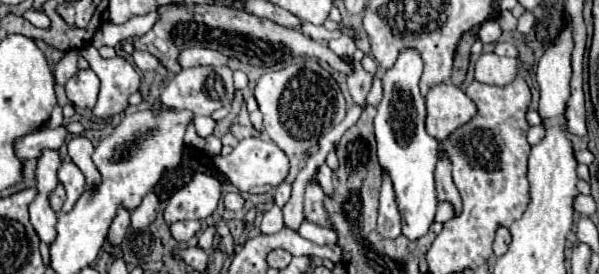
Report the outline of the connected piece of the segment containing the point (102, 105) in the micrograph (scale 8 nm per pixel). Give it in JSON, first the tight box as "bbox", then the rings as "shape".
{"bbox":[81,46,139,120],"shape":[[[85,46],[81,56],[89,62],[89,68],[101,80],[99,100],[95,104],[95,116],[101,120],[111,118],[127,108],[127,98],[139,90],[139,74],[121,56],[105,60],[99,56],[95,46]]]}

